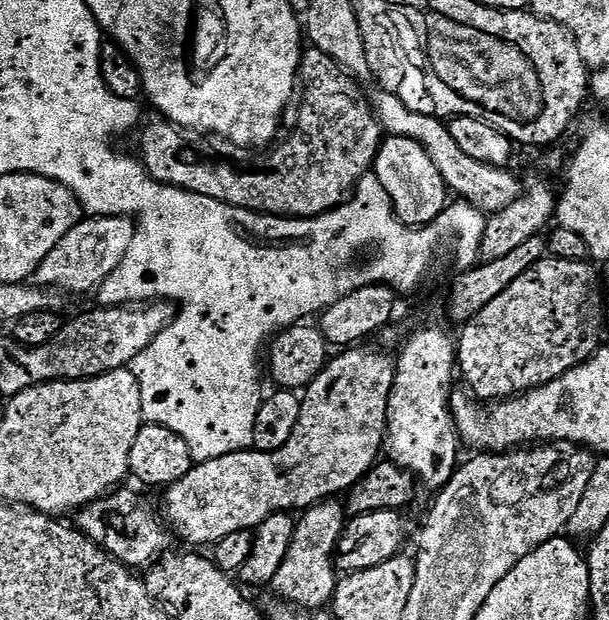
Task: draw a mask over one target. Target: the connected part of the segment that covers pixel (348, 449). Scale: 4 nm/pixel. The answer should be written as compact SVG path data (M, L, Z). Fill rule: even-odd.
M349 347L332 358L326 364L325 370L318 375L304 390L301 397L301 410L299 411L299 423L295 423L295 431L291 431L291 439L287 439L287 443L283 443L281 449L276 449L270 453L258 453L256 451L244 451L241 453L223 453L217 459L209 459L194 464L193 468L187 471L187 475L183 475L181 479L164 490L165 493L165 513L163 509L163 517L167 522L168 528L174 534L178 533L185 541L190 541L190 546L201 547L197 545L206 545L212 547L217 544L219 539L223 539L223 535L231 535L231 531L250 531L256 529L259 523L263 523L263 519L267 519L273 513L284 513L286 511L294 511L293 509L301 509L297 511L305 511L310 507L326 500L336 498L336 493L344 494L353 488L374 465L377 464L383 453L385 444L385 420L387 419L387 399L391 395L391 387L393 386L393 371L395 368L394 358L388 357L385 353L376 353L373 349L361 349L363 347Z

